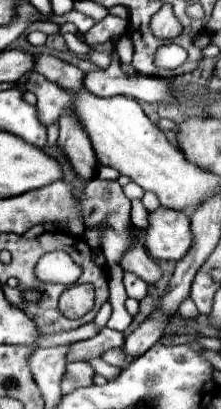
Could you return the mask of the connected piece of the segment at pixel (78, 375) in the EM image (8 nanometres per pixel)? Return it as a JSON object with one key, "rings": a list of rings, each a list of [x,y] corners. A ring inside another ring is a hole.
{"rings":[[[67,363],[63,381],[61,381],[61,391],[71,393],[77,387],[87,387],[93,383],[93,369],[89,363]]]}

